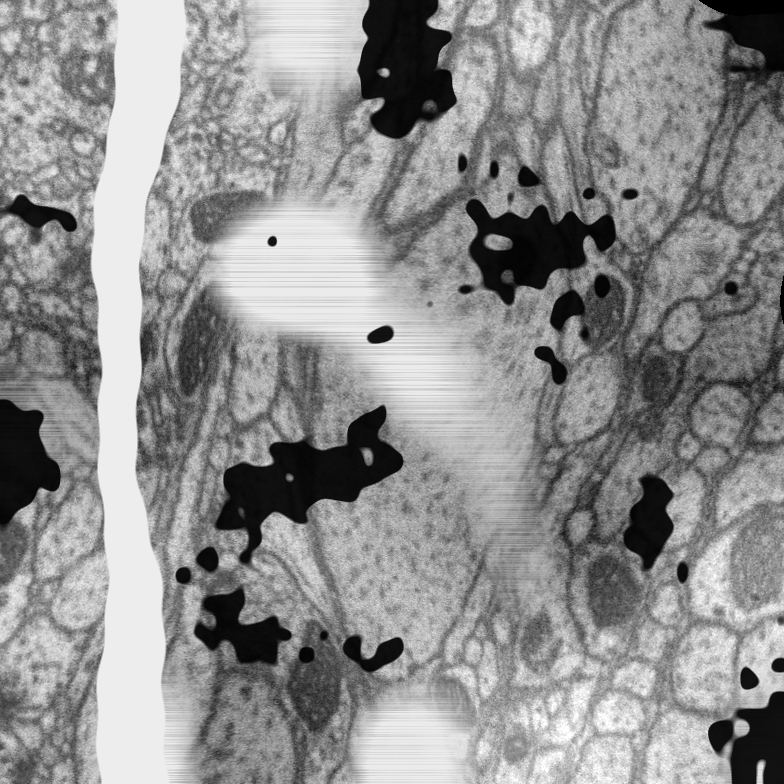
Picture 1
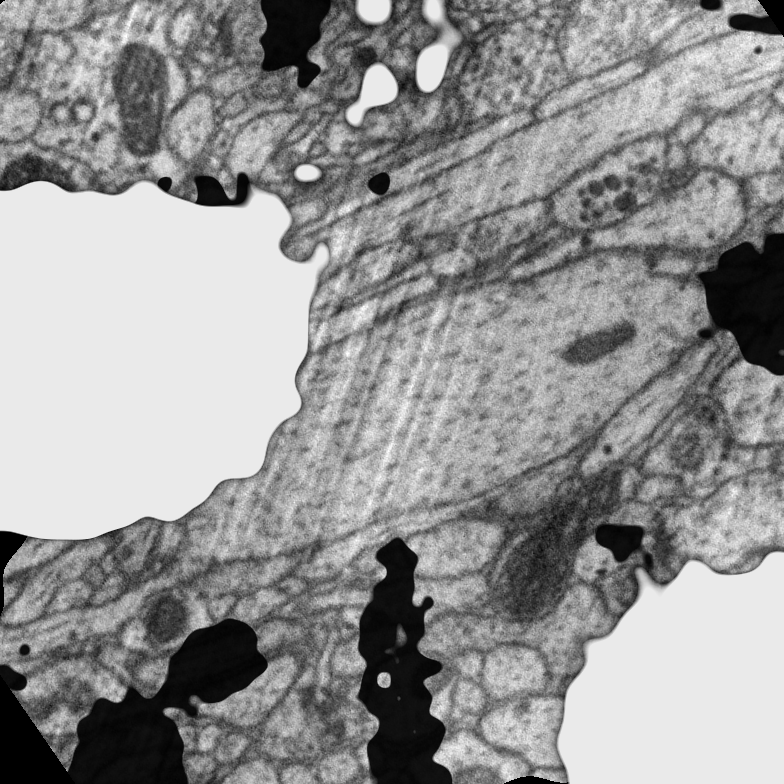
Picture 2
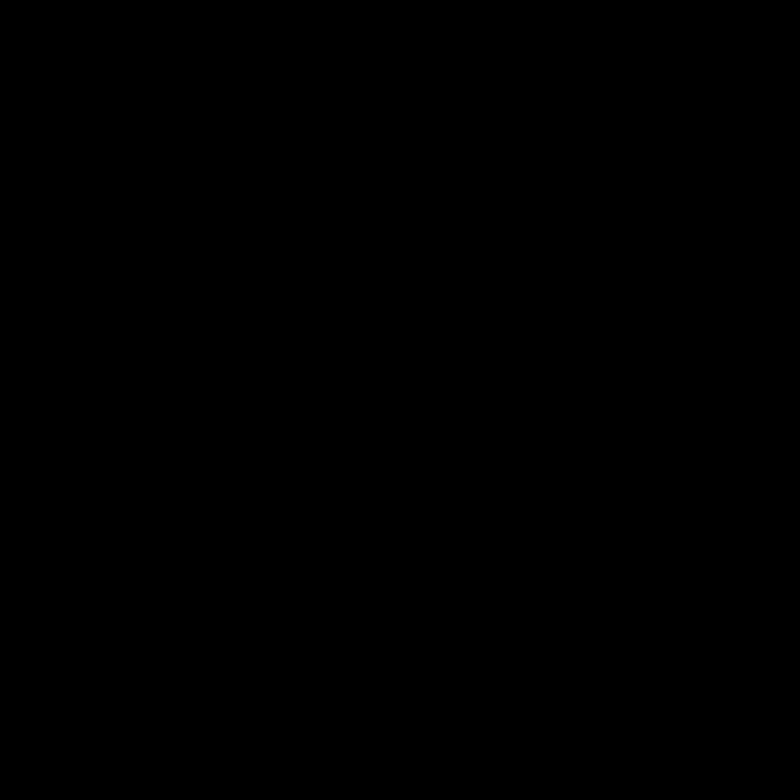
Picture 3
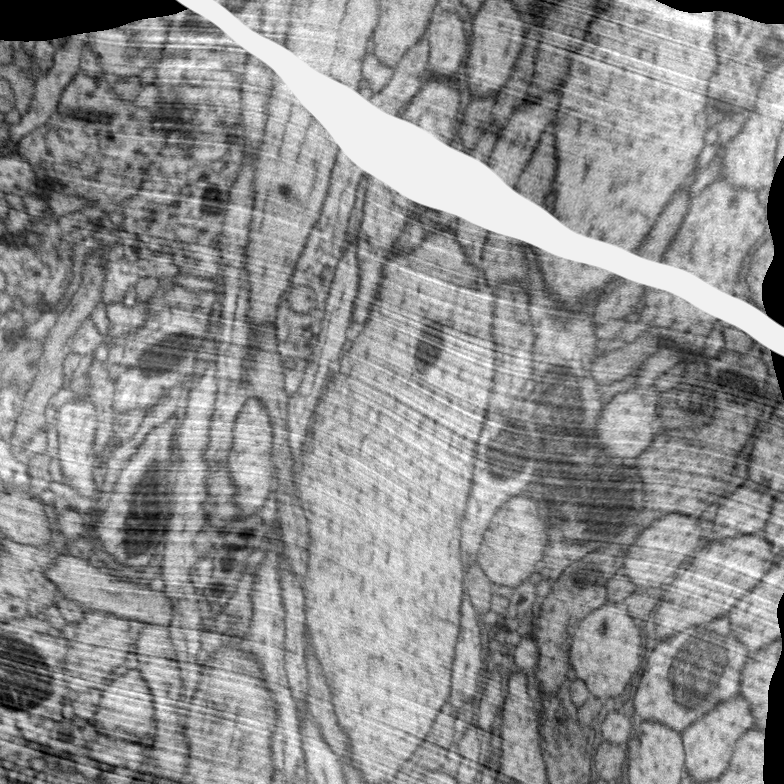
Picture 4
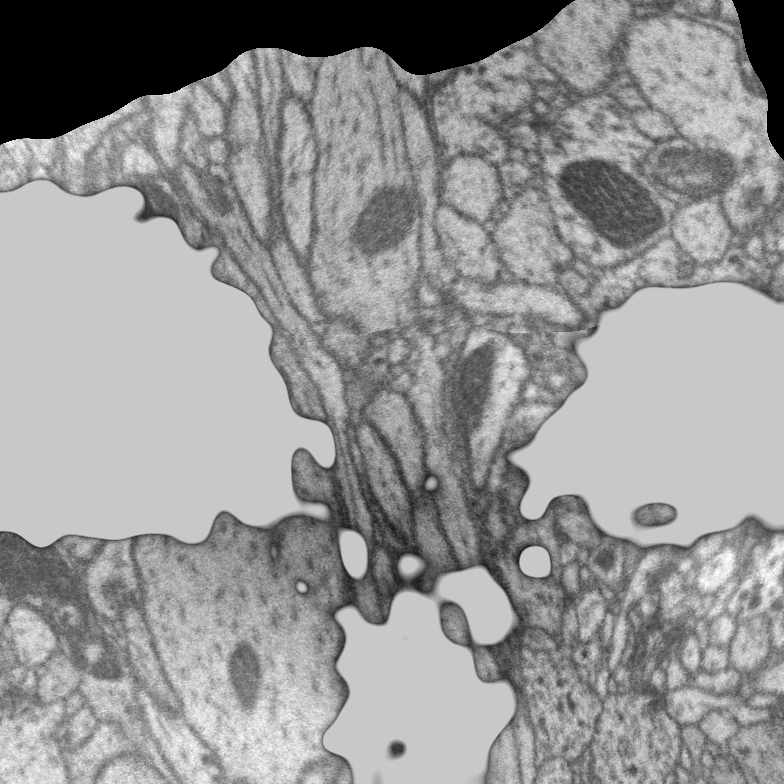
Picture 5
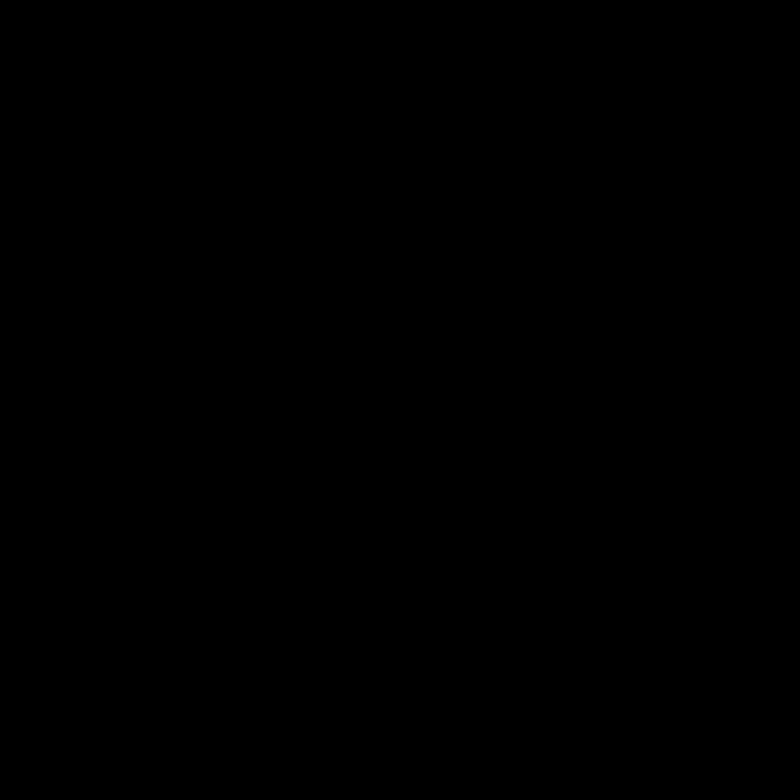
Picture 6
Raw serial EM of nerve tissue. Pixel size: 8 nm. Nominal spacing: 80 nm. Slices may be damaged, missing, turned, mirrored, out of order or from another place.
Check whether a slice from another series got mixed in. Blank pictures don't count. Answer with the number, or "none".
none

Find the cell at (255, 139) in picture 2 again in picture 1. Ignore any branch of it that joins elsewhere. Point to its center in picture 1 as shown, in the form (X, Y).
(151, 249)

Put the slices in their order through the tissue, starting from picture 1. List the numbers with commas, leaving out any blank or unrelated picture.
1, 4, 5, 2

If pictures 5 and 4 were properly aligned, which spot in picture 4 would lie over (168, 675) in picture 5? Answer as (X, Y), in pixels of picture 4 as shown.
(499, 350)

